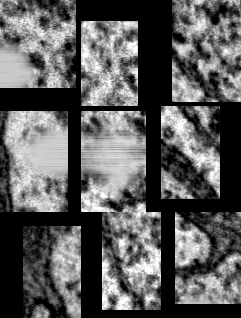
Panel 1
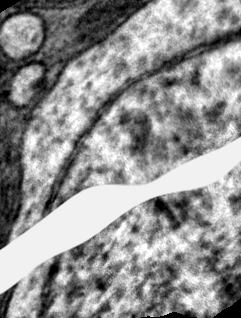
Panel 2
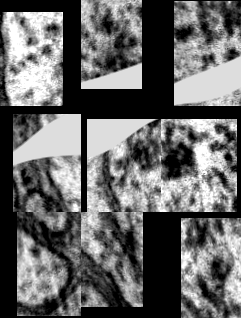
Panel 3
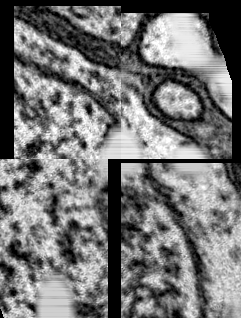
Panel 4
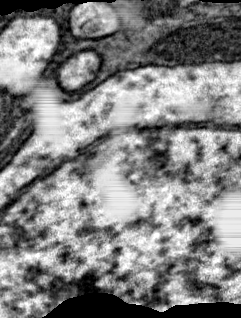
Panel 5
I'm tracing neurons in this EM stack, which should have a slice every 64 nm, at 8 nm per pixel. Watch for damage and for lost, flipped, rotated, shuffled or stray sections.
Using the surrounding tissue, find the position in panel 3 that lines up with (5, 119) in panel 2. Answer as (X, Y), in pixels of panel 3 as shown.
(67, 251)

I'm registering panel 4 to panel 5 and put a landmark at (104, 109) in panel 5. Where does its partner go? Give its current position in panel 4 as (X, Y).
(146, 142)

